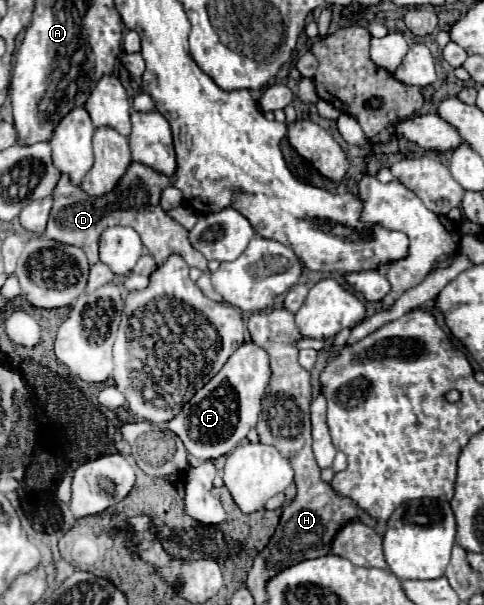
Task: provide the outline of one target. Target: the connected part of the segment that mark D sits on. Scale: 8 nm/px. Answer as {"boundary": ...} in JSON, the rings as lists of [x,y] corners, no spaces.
{"boundary":[[[132,162],[112,192],[94,198],[94,196],[88,196],[80,186],[74,186],[70,176],[62,174],[58,186],[54,188],[54,208],[52,208],[48,228],[44,234],[62,244],[72,244],[72,246],[84,248],[88,262],[94,266],[100,262],[98,240],[100,240],[102,232],[110,226],[130,226],[140,234],[142,244],[154,256],[156,266],[162,266],[168,260],[168,256],[180,254],[188,266],[194,266],[194,268],[206,272],[208,260],[202,258],[202,254],[198,254],[190,246],[190,242],[186,242],[188,230],[178,226],[174,220],[170,220],[168,214],[158,206],[160,192],[170,184],[172,184],[172,178],[168,174],[162,174],[146,164]]]}

